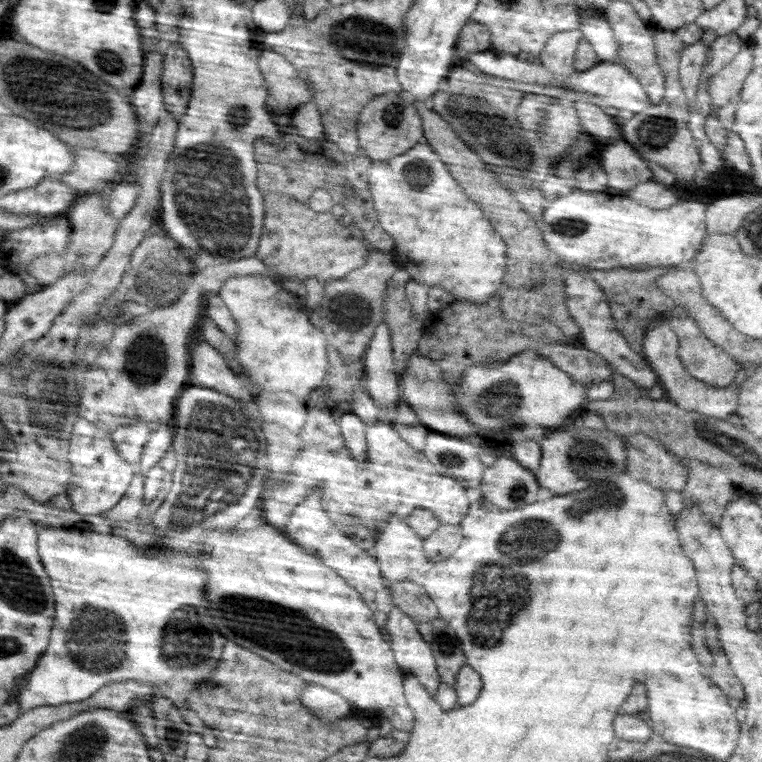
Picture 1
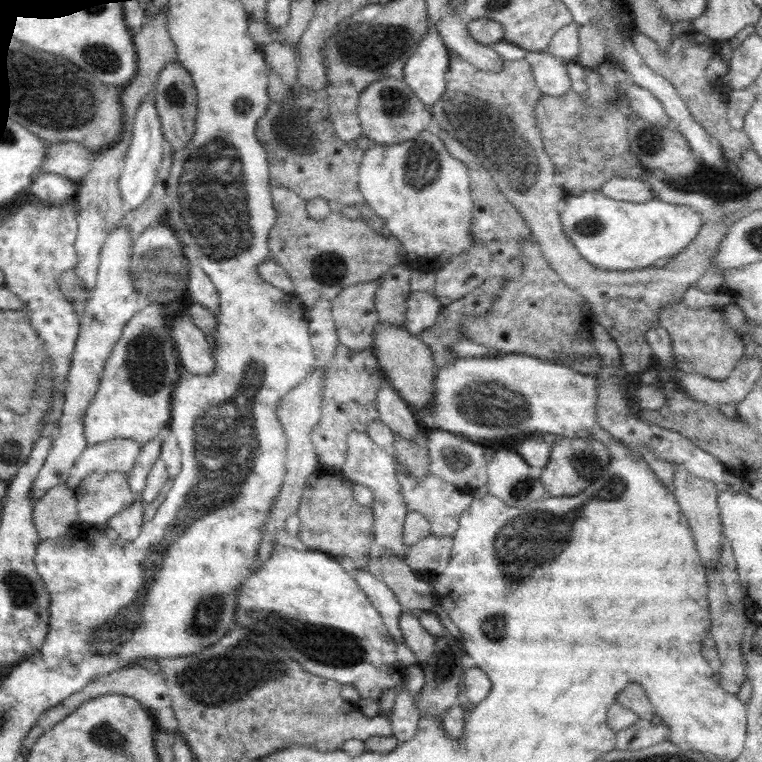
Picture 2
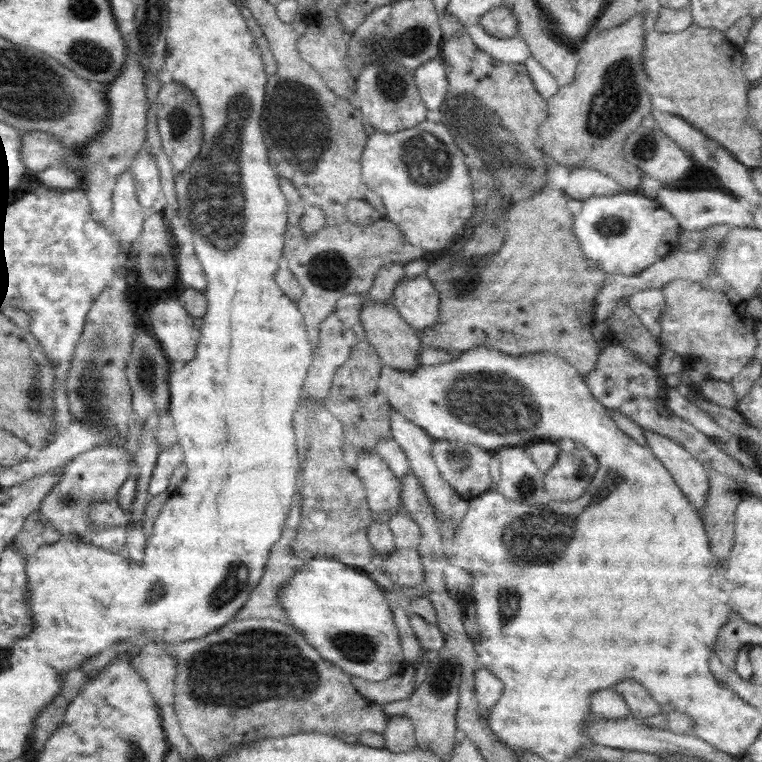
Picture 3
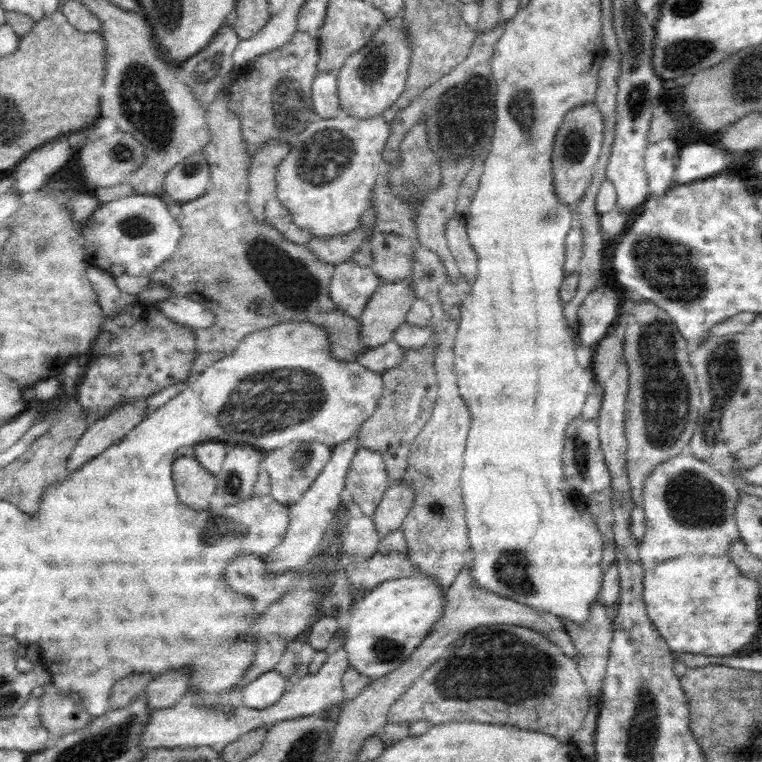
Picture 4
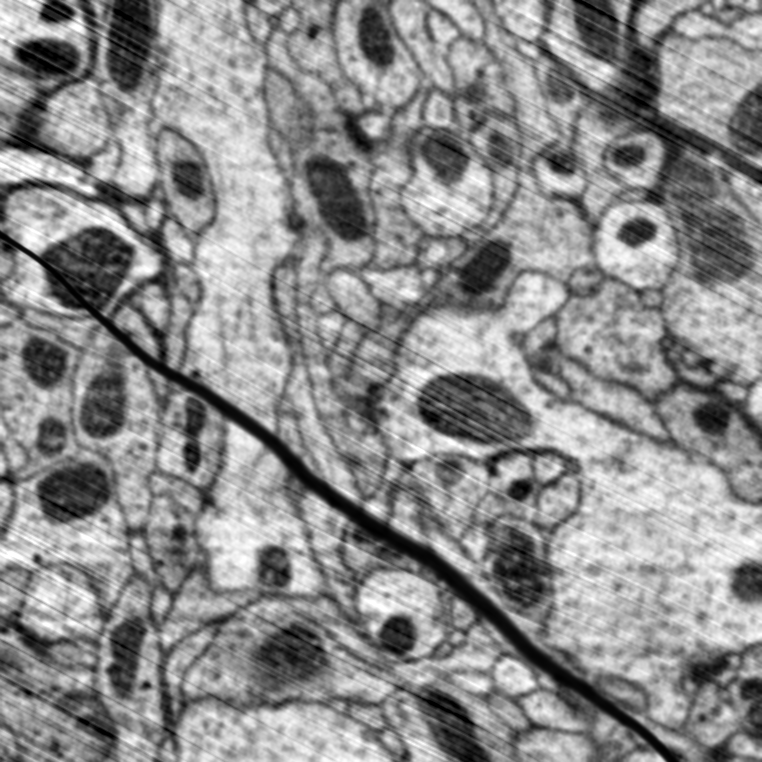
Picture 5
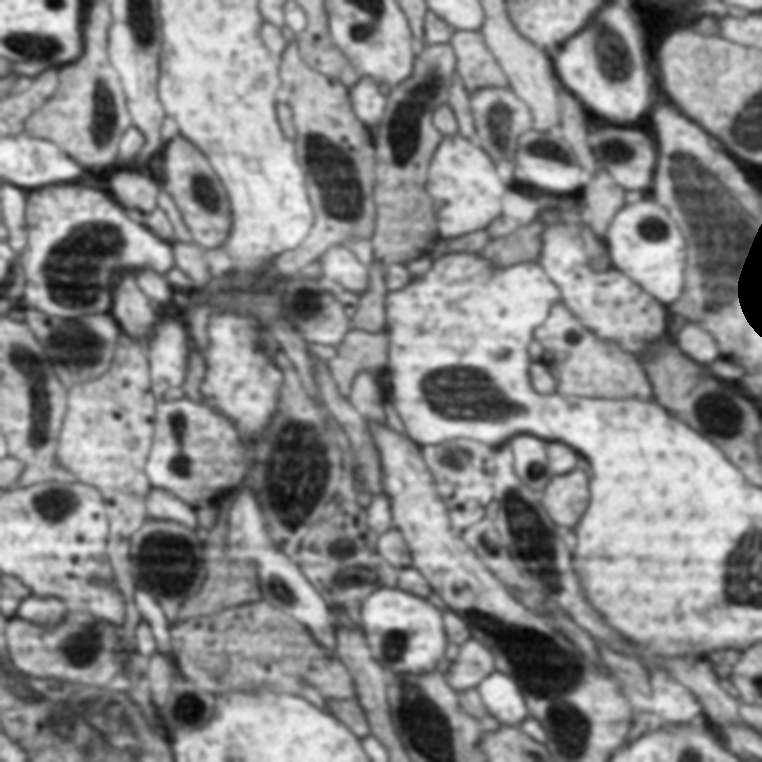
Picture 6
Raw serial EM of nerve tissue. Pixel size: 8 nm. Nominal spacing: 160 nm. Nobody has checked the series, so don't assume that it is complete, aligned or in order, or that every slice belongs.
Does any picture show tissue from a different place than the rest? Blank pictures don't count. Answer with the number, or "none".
none

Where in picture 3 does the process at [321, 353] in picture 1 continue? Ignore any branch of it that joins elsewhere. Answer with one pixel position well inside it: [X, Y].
[234, 405]

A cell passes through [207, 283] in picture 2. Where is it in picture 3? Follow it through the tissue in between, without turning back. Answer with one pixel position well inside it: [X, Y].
[190, 274]

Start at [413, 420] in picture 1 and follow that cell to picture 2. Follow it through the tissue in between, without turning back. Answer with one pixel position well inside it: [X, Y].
[414, 455]

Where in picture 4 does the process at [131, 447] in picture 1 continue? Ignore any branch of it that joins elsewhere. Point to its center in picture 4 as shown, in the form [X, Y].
[688, 507]

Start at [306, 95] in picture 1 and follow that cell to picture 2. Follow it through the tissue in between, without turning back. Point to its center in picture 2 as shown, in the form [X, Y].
[283, 58]

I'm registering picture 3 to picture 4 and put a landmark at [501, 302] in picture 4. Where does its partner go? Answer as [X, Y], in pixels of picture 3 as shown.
[260, 302]

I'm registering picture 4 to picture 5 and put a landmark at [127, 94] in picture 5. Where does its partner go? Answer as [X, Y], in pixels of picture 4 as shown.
[628, 86]

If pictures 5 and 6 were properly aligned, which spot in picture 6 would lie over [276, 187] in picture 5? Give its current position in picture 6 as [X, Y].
[283, 179]

